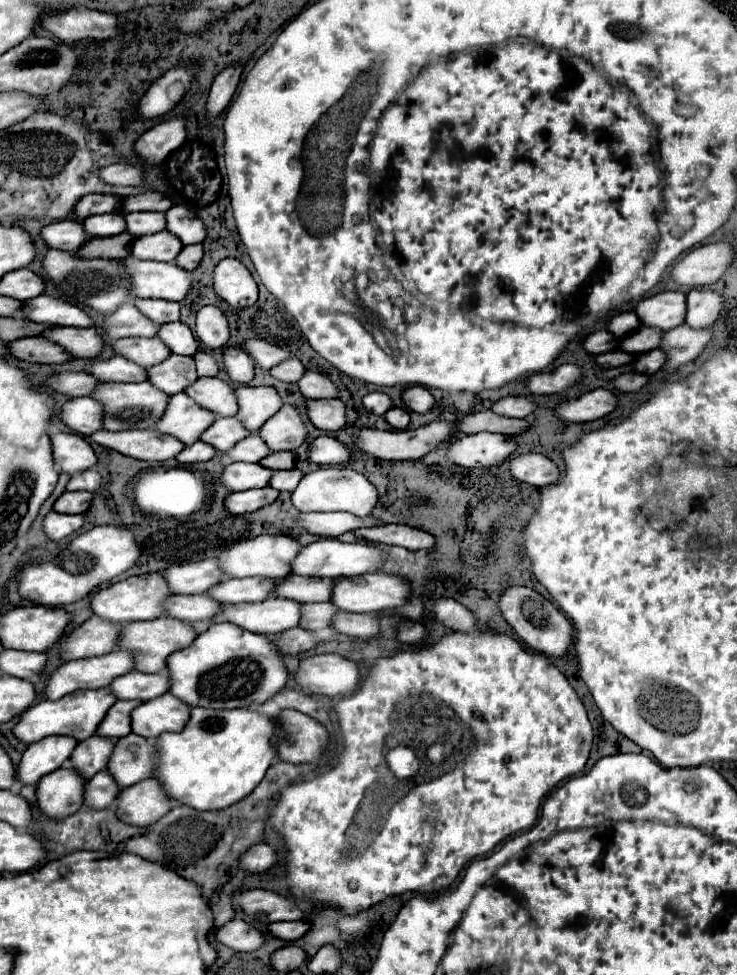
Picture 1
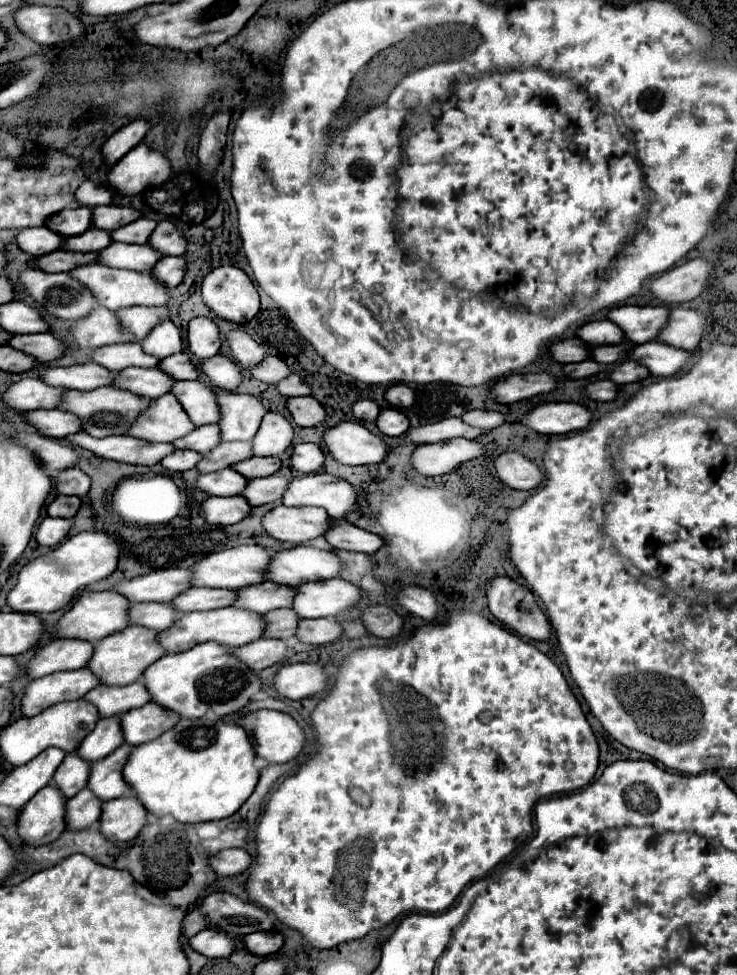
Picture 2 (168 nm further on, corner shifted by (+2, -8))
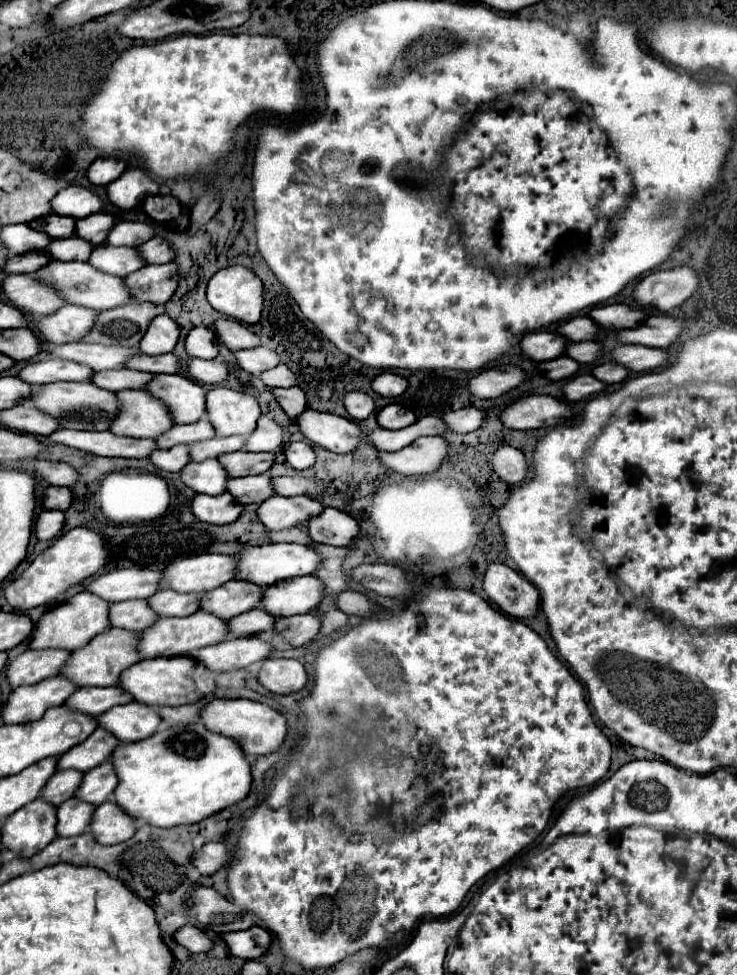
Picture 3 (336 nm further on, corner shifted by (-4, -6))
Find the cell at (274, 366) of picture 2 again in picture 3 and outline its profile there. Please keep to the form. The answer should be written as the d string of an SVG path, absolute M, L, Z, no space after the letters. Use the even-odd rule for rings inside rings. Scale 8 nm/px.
M257 346L255 350L237 350L233 352L233 356L237 358L239 366L249 374L261 374L269 368L275 368L281 362L273 350L263 346Z

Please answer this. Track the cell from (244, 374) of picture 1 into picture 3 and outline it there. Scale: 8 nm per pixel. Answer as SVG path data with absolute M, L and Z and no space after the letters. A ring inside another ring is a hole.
M189 358L187 372L195 382L213 386L213 384L219 384L227 378L227 364L221 358L215 358L215 360Z

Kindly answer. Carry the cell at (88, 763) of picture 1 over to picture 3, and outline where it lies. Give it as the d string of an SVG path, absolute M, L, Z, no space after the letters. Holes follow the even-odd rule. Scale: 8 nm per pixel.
M63 770L63 772L55 772L49 782L43 786L41 790L41 798L51 804L51 806L59 806L61 802L69 800L77 786L81 784L81 772L77 770Z

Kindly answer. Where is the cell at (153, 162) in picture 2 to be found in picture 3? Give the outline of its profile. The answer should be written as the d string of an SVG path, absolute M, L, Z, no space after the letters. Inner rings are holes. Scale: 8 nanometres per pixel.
M141 168L125 170L111 186L107 186L107 198L113 206L131 210L147 196L159 194L159 184L153 182Z

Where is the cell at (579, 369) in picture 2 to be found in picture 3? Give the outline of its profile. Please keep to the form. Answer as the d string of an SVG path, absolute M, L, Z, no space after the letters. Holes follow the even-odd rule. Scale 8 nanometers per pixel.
M561 356L561 358L539 364L539 370L549 380L563 380L563 378L571 378L579 370L579 364L569 356Z

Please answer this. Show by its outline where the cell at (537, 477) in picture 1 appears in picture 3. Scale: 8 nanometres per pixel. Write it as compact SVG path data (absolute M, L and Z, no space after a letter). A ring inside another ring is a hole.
M501 446L493 454L493 470L507 484L519 484L527 476L527 460L521 450L513 446Z

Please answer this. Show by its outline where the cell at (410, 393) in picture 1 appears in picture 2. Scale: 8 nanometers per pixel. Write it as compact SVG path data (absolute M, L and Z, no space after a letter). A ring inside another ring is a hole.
M395 384L385 392L385 398L395 408L411 408L415 404L415 392L405 384Z

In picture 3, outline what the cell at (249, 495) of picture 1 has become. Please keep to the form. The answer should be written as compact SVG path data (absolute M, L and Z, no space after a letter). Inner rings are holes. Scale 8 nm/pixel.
M223 492L219 496L195 494L191 500L191 512L197 516L197 520L207 522L207 524L235 522L241 510L243 506L229 492Z

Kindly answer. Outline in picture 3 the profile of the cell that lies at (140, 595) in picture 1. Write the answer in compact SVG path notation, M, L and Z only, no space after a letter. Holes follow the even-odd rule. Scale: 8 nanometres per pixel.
M79 592L71 598L67 598L65 602L53 606L51 610L47 610L41 616L41 620L37 622L37 626L31 634L29 648L31 650L47 650L47 648L77 650L77 648L85 646L85 642L89 642L93 636L101 634L107 628L109 628L109 602L97 598L91 592Z

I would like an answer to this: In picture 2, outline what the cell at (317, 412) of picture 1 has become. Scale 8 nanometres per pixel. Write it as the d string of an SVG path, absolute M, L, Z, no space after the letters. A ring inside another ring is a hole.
M311 396L305 398L287 398L287 408L293 416L293 422L303 428L321 426L327 420L327 412L321 402L317 402Z

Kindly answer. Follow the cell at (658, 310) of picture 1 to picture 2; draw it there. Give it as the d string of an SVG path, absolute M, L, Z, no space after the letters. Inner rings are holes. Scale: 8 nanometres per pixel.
M621 306L609 312L609 320L619 324L627 340L643 344L655 340L669 320L669 308L665 306Z

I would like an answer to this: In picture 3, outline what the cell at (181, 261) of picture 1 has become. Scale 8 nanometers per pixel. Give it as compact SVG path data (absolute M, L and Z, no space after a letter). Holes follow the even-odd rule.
M173 262L161 266L143 266L125 278L125 286L133 300L165 304L177 288L177 266Z

